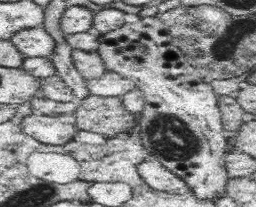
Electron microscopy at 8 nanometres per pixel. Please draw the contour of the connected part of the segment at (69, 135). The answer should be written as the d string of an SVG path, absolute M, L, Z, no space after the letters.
M28 115L22 119L23 131L42 143L60 146L73 139L77 132L75 125L62 123L60 117L46 115Z

